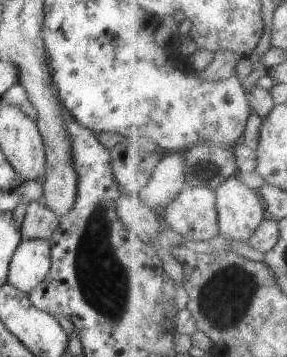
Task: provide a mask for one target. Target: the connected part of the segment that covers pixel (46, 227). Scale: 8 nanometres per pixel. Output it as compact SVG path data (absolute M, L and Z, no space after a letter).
M38 200L32 201L27 206L20 230L22 240L42 239L42 241L50 241L50 237L56 233L59 225L56 213L48 207L40 205Z

